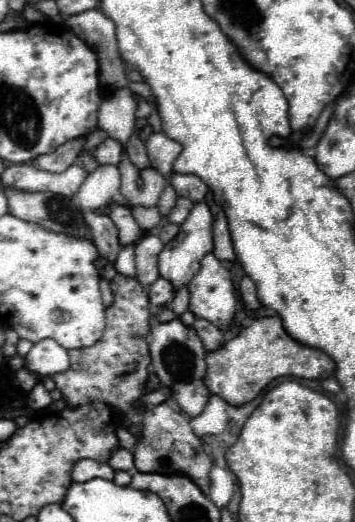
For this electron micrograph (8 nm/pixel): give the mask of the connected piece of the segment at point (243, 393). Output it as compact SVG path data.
M277 315L273 317L261 317L255 319L249 327L245 327L239 335L235 335L233 339L229 339L223 349L215 351L215 353L207 353L207 375L205 375L205 385L209 387L209 391L213 395L219 395L221 399L225 399L229 405L245 405L249 401L253 401L273 379L277 377L297 377L297 379L319 379L323 377L333 377L335 371L335 363L331 361L329 355L325 355L319 349L313 347L305 347L301 343L297 343L295 339L291 339L283 325L281 319Z

